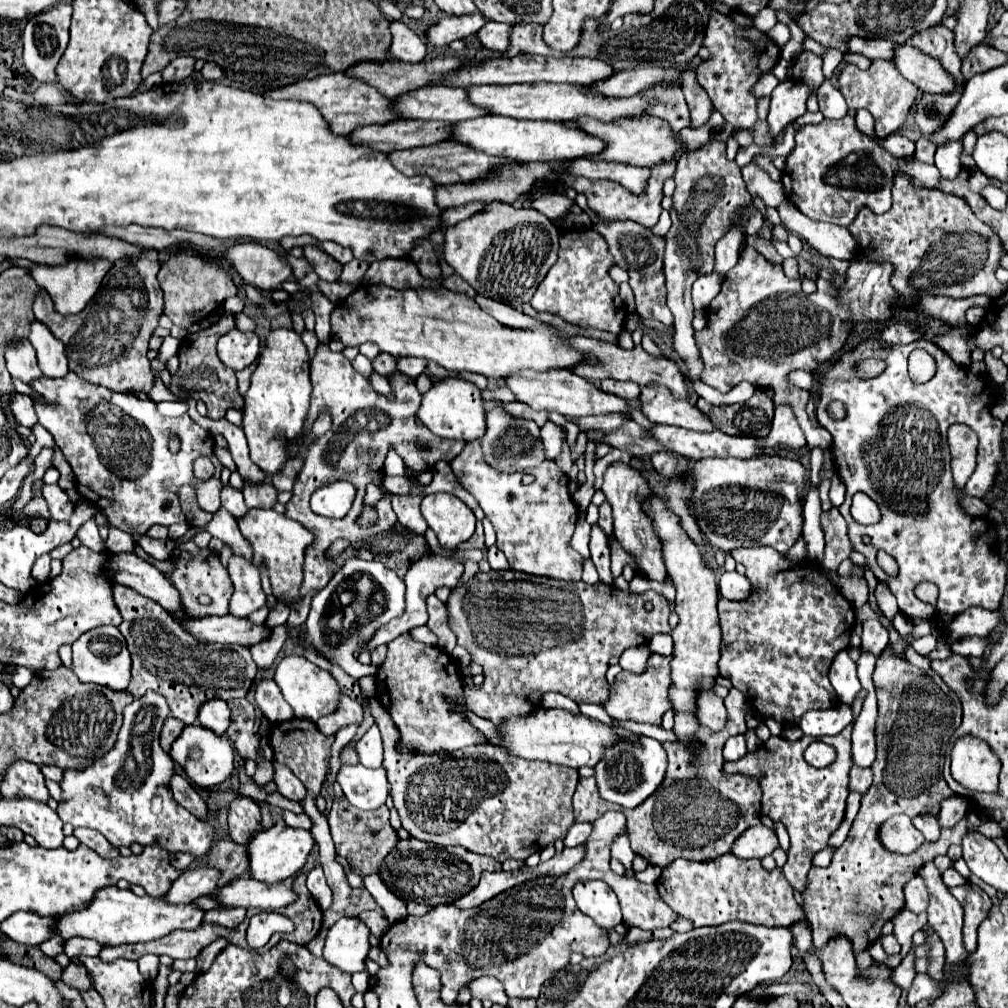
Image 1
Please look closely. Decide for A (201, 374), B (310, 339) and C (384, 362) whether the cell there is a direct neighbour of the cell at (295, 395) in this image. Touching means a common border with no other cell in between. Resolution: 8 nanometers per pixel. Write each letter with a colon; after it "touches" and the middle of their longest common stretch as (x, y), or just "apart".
A: touches (244, 401)
B: touches (305, 346)
C: apart

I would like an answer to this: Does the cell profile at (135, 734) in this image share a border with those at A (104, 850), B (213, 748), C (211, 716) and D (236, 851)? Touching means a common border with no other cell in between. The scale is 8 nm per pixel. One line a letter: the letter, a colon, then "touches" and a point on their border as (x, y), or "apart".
A: touches (99, 832)
B: touches (171, 757)
C: apart
D: touches (211, 847)

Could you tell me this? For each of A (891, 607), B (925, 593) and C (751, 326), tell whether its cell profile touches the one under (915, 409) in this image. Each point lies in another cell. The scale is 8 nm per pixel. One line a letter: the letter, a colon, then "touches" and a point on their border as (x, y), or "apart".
A: touches (892, 594)
B: touches (923, 600)
C: touches (829, 433)

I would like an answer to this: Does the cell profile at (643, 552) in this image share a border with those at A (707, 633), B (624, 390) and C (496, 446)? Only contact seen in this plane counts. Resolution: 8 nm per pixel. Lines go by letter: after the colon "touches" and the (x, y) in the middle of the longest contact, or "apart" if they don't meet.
A: touches (657, 534)
B: apart
C: apart

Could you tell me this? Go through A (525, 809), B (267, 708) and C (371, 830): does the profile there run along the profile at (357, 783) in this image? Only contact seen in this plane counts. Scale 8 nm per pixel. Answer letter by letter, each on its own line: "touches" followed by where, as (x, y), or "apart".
A: touches (387, 779)
B: apart
C: touches (361, 809)

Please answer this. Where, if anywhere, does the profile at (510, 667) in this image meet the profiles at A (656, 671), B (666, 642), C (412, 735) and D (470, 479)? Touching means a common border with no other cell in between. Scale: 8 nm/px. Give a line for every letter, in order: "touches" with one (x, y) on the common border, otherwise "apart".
A: touches (607, 694)
B: touches (657, 634)
C: touches (461, 698)
D: touches (558, 579)

